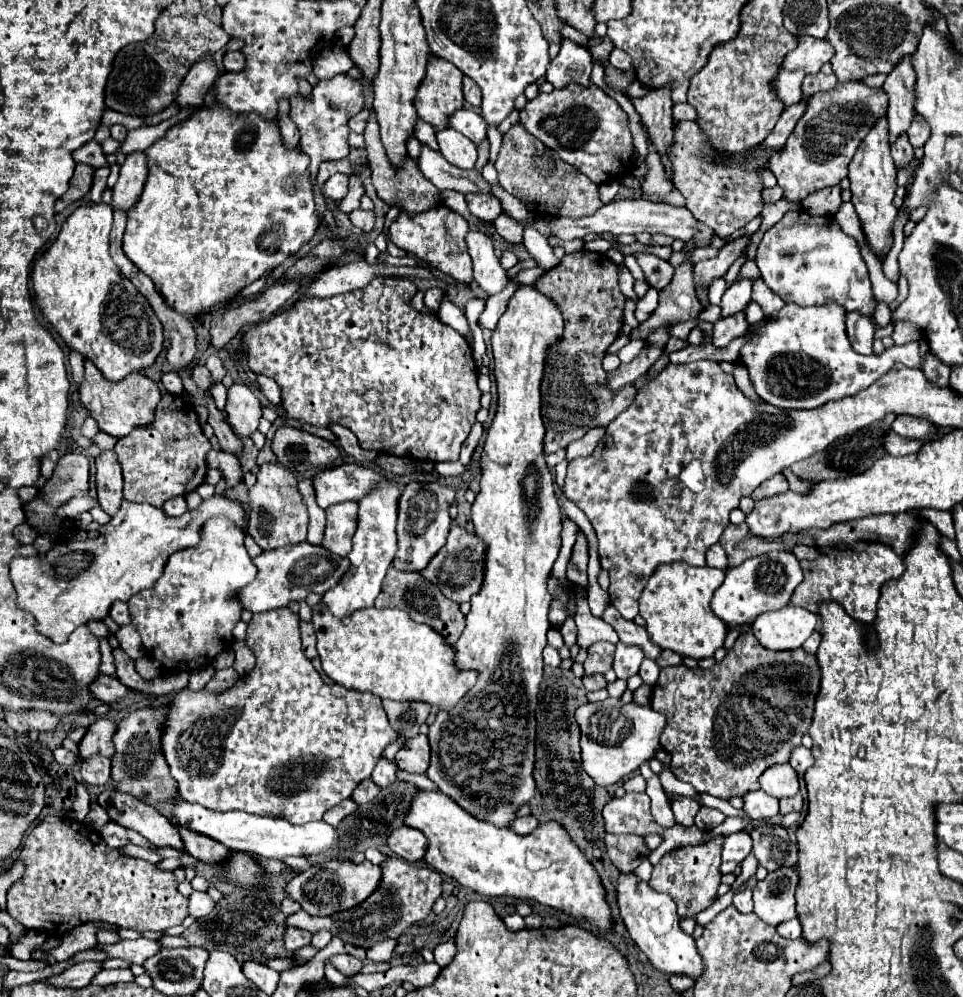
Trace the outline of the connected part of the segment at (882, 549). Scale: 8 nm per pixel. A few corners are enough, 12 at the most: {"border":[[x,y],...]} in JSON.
{"border":[[887,544],[821,546],[801,560],[791,604],[839,602],[875,620],[881,584],[903,574]]}

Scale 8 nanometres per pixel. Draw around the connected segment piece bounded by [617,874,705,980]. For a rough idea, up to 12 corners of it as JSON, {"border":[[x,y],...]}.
{"border":[[621,874],[621,918],[655,970],[699,980],[705,962],[677,906]]}

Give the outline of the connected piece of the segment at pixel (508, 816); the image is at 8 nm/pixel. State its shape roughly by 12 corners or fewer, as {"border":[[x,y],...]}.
{"border":[[519,284],[471,516],[485,576],[455,642],[477,684],[427,776],[509,826],[535,794],[563,512],[541,382],[565,330]]}

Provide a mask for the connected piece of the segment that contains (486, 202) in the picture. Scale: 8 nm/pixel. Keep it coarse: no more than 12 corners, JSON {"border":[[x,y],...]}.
{"border":[[467,194],[469,212],[493,222],[501,202],[493,194]]}

